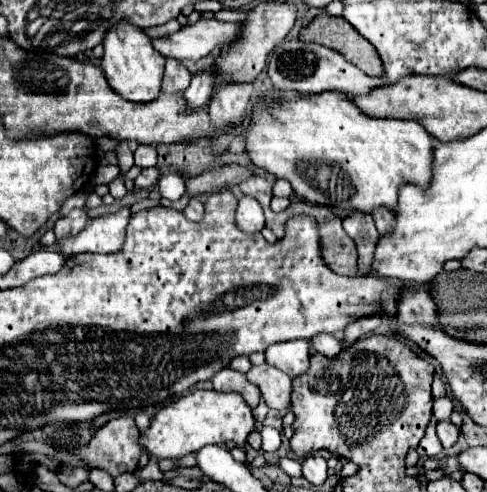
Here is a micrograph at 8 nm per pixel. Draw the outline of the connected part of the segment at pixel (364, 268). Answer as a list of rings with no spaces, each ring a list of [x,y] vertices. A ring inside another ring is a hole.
[[[352,213],[344,219],[344,231],[358,247],[358,275],[370,275],[374,249],[380,239],[370,213]]]

